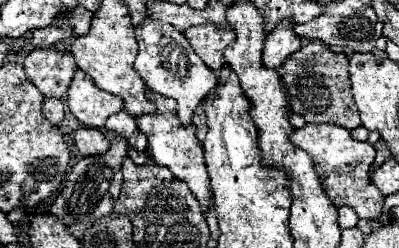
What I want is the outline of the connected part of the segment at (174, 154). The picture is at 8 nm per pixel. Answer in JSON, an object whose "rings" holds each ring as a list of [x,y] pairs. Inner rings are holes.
{"rings":[[[150,92],[150,98],[156,102],[156,112],[150,116],[140,116],[140,128],[144,126],[148,138],[148,153],[151,159],[160,166],[168,166],[170,172],[178,180],[186,182],[200,204],[211,202],[210,182],[204,166],[202,146],[196,140],[196,126],[182,126],[176,116],[176,102],[172,98],[164,98],[156,92]],[[204,166],[204,167],[202,167]]]}

